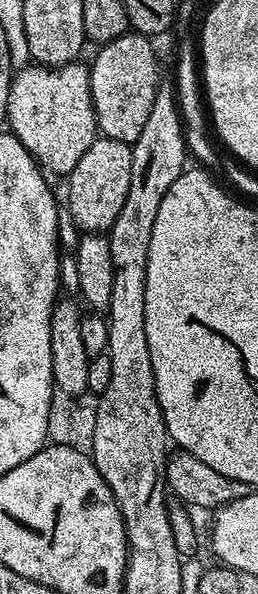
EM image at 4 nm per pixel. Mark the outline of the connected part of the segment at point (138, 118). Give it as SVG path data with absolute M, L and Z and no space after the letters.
M128 31L113 39L107 45L98 46L96 55L89 61L91 74L91 98L98 132L109 139L117 139L121 143L132 146L144 130L145 119L149 119L149 111L153 108L154 95L157 88L155 82L155 65L151 60L155 57L155 49L142 33Z

